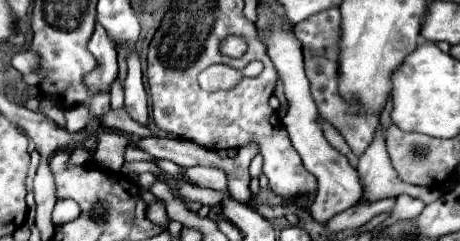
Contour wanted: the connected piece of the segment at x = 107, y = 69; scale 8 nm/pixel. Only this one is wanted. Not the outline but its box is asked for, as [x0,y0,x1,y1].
[84,24,118,94]

